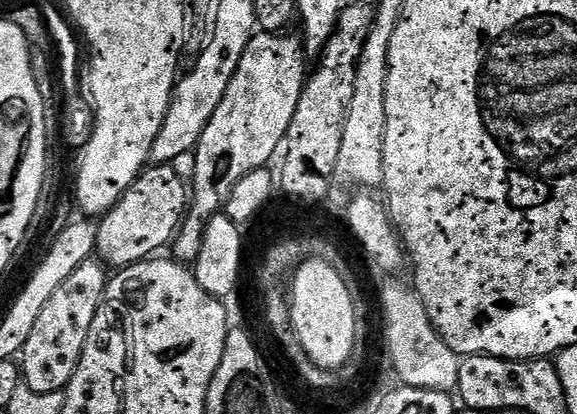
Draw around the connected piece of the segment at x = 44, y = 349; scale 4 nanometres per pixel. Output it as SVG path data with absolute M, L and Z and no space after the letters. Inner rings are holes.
M90 258L51 294L47 306L43 306L43 311L39 313L39 319L35 321L35 326L31 329L31 334L27 337L27 342L23 350L19 353L19 367L23 383L35 394L51 394L52 392L64 392L65 387L71 382L75 370L81 361L81 355L85 349L85 343L91 330L91 322L95 322L95 314L105 297L105 287L109 285L111 279L106 265L100 259Z

